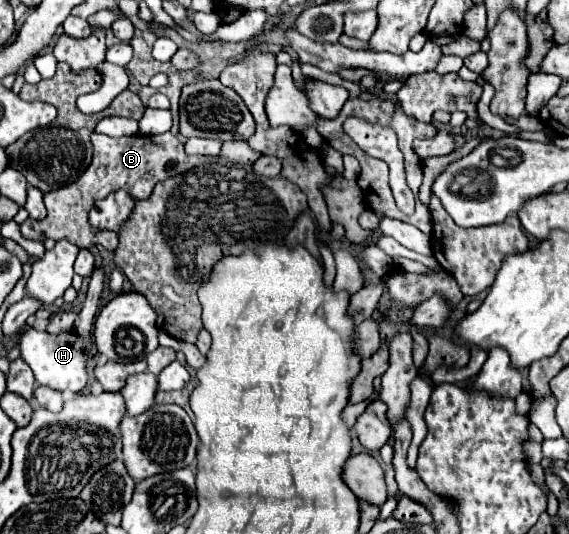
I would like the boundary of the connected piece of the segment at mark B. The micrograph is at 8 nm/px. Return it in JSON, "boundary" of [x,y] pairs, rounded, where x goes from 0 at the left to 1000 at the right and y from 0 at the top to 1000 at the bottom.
{"boundary":[[[162,249],[162,272],[165,272],[165,290],[162,290],[162,305],[151,316],[151,324],[144,324],[137,339],[77,365],[77,384],[84,388],[84,403],[74,414],[46,410],[35,421],[42,448],[56,448],[56,451],[77,451],[84,444],[95,451],[120,448],[123,455],[130,455],[141,466],[158,466],[165,459],[176,459],[190,470],[204,470],[207,440],[200,440],[197,433],[165,433],[158,425],[155,399],[158,399],[158,388],[172,373],[200,361],[207,354],[218,354],[232,373],[257,373],[257,369],[264,369],[264,361],[278,339],[327,324],[362,301],[380,305],[380,301],[394,298],[408,309],[443,309],[457,294],[450,283],[443,283],[436,275],[432,264],[397,264],[387,279],[387,290],[380,290],[380,294],[330,290],[323,283],[323,268],[313,264],[302,249],[228,253],[228,257],[211,257],[211,260]]]}

